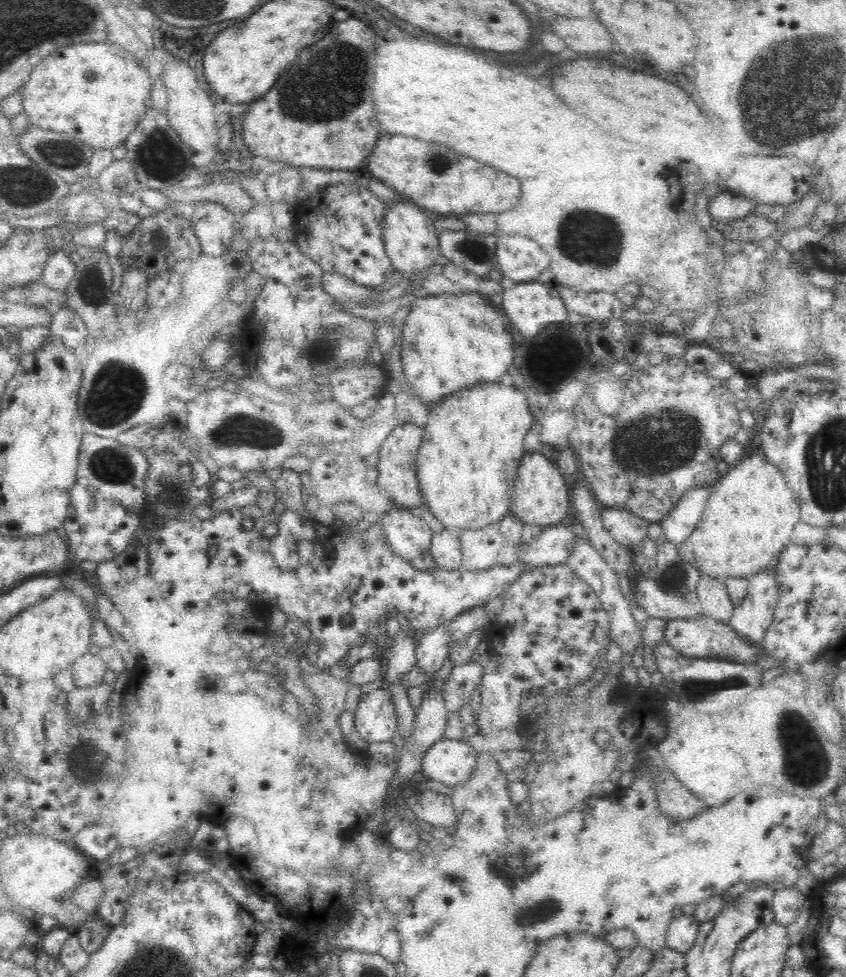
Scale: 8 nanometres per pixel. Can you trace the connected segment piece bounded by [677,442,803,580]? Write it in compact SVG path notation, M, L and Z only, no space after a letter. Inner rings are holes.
M756 442L751 444L751 447L748 448L748 450L744 450L742 458L736 460L736 462L731 465L726 466L726 470L724 470L724 468L721 470L720 477L712 484L712 486L713 492L705 502L705 507L701 519L696 526L696 530L686 538L684 543L677 545L680 555L682 555L686 561L690 561L690 563L696 567L696 570L700 571L700 575L716 576L723 580L726 577L748 578L749 576L752 576L752 574L757 574L764 570L764 568L768 568L772 560L777 558L788 544L791 544L797 536L803 534L801 529L800 509L796 504L794 492L791 490L788 480L784 478L784 473L778 469L778 465L774 465L774 463L768 459L768 455L764 453L761 444L756 444Z

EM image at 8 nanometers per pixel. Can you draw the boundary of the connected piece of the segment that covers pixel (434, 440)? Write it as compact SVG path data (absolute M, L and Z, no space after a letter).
M504 381L498 383L480 383L469 386L467 389L457 390L455 393L444 397L442 401L422 406L423 412L418 414L421 419L423 429L423 441L416 457L416 478L418 480L425 504L428 508L450 528L477 529L490 523L497 523L503 516L510 514L510 501L513 497L513 489L517 470L521 457L528 449L528 445L533 443L530 438L530 428L533 424L533 416L527 402L527 397L522 392L518 392L512 386L504 386Z

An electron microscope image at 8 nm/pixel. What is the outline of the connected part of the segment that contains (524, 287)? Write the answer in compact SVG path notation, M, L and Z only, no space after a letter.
M545 278L538 282L530 281L526 283L516 283L506 285L504 296L498 301L502 313L508 318L512 328L522 334L522 336L534 336L542 330L546 330L550 324L564 322L566 316L570 316L566 310L562 296L553 289Z

